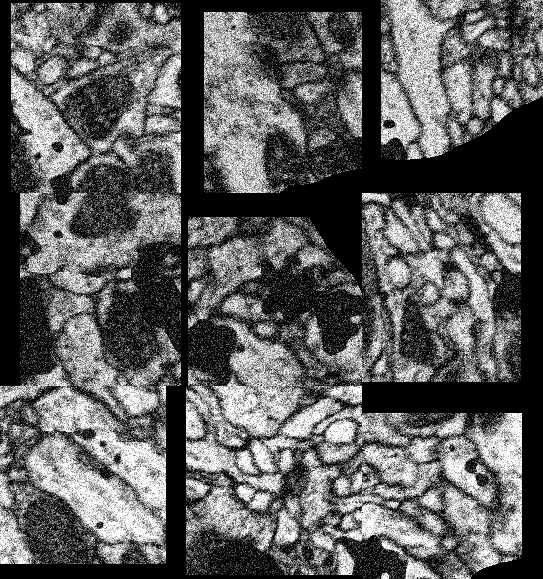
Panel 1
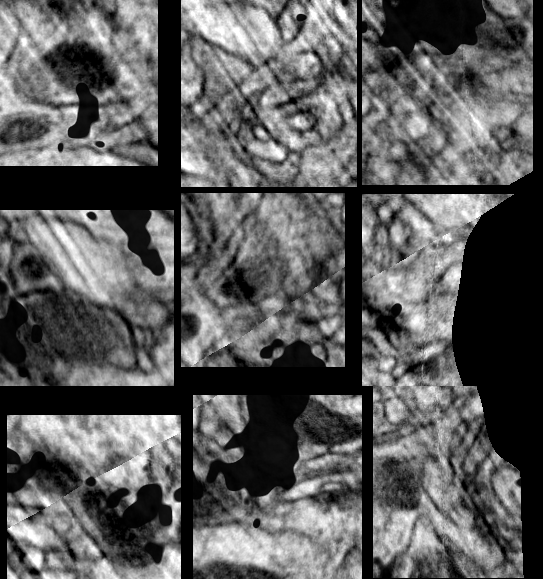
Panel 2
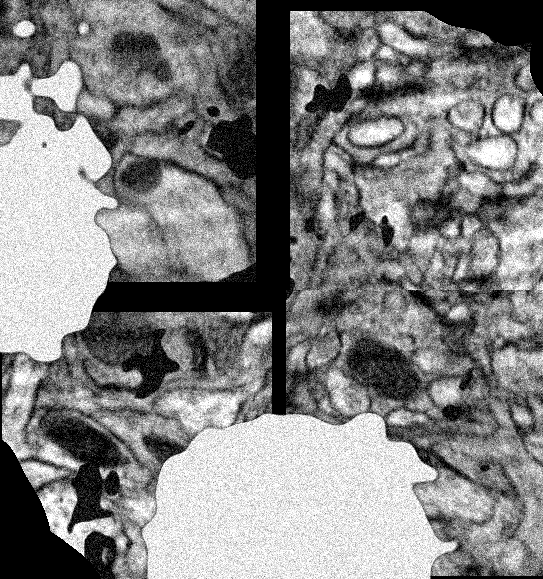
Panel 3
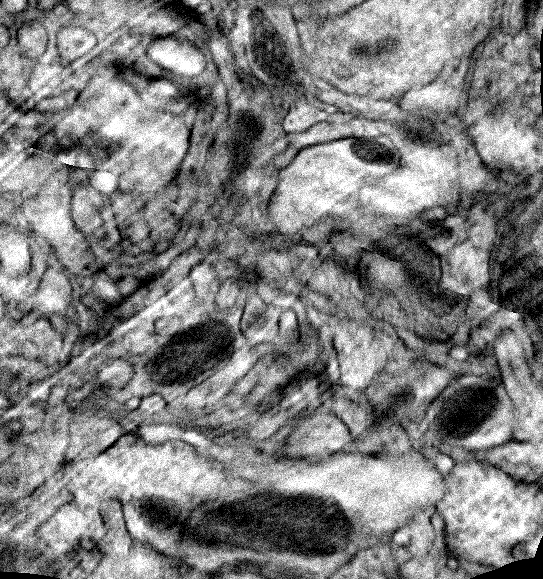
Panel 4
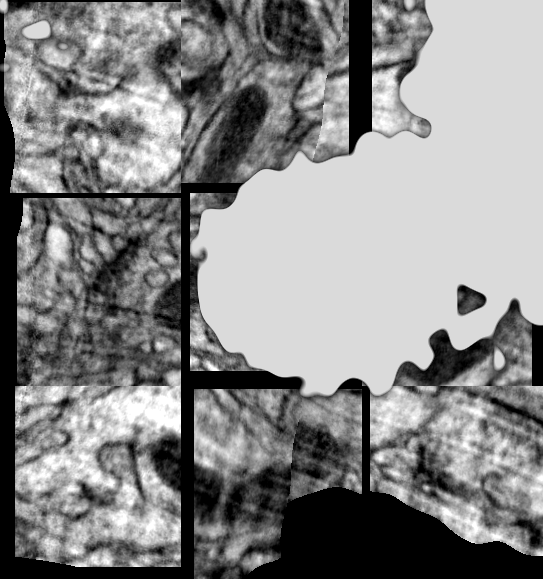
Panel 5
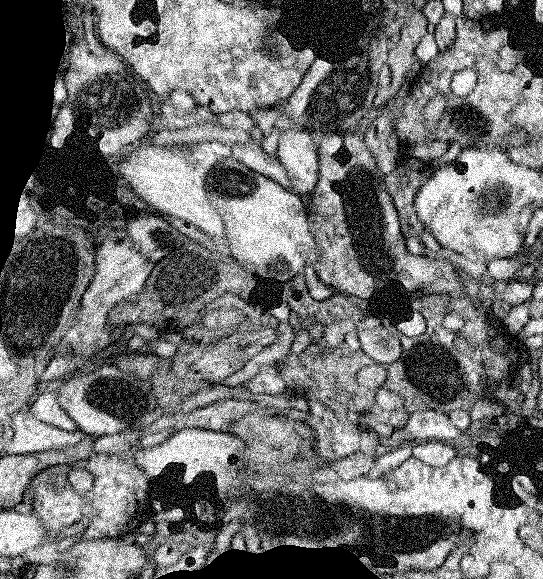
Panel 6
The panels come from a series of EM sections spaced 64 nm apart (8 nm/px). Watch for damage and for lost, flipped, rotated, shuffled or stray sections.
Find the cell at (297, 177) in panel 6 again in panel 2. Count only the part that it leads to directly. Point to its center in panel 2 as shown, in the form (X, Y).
(185, 160)

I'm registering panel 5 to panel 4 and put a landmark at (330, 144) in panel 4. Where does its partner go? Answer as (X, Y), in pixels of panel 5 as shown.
(376, 74)

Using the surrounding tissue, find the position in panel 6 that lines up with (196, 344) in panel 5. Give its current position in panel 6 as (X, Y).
(419, 434)

